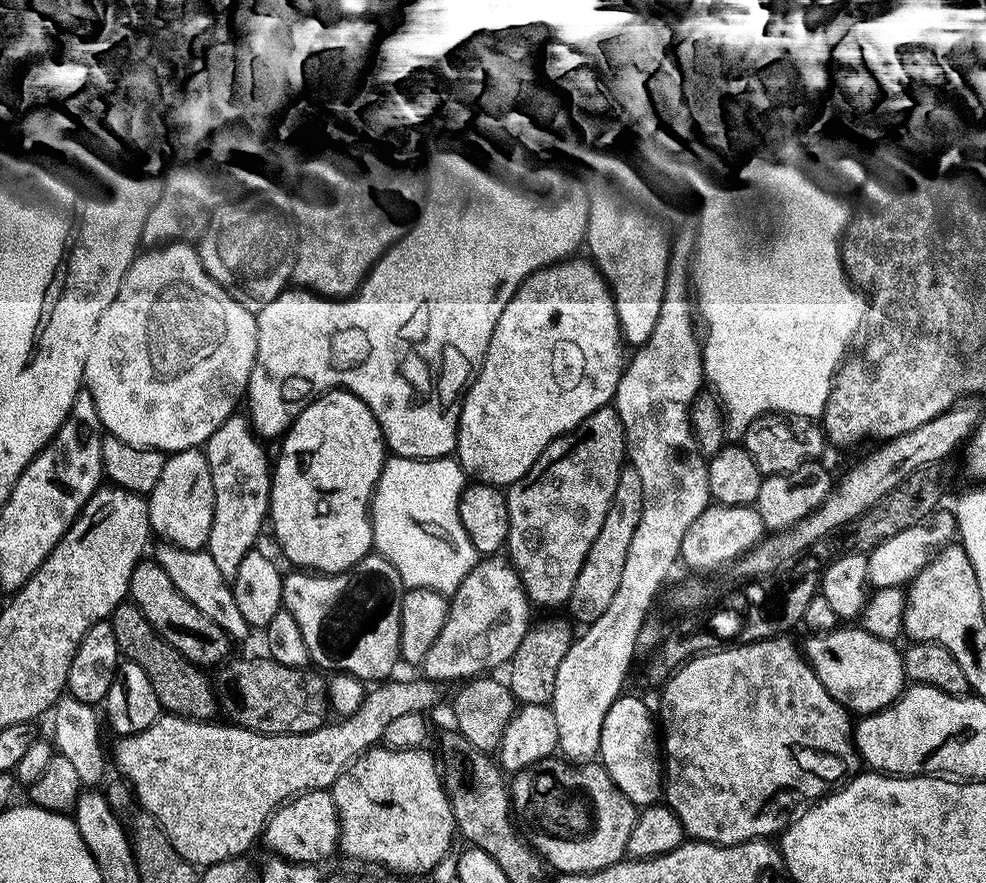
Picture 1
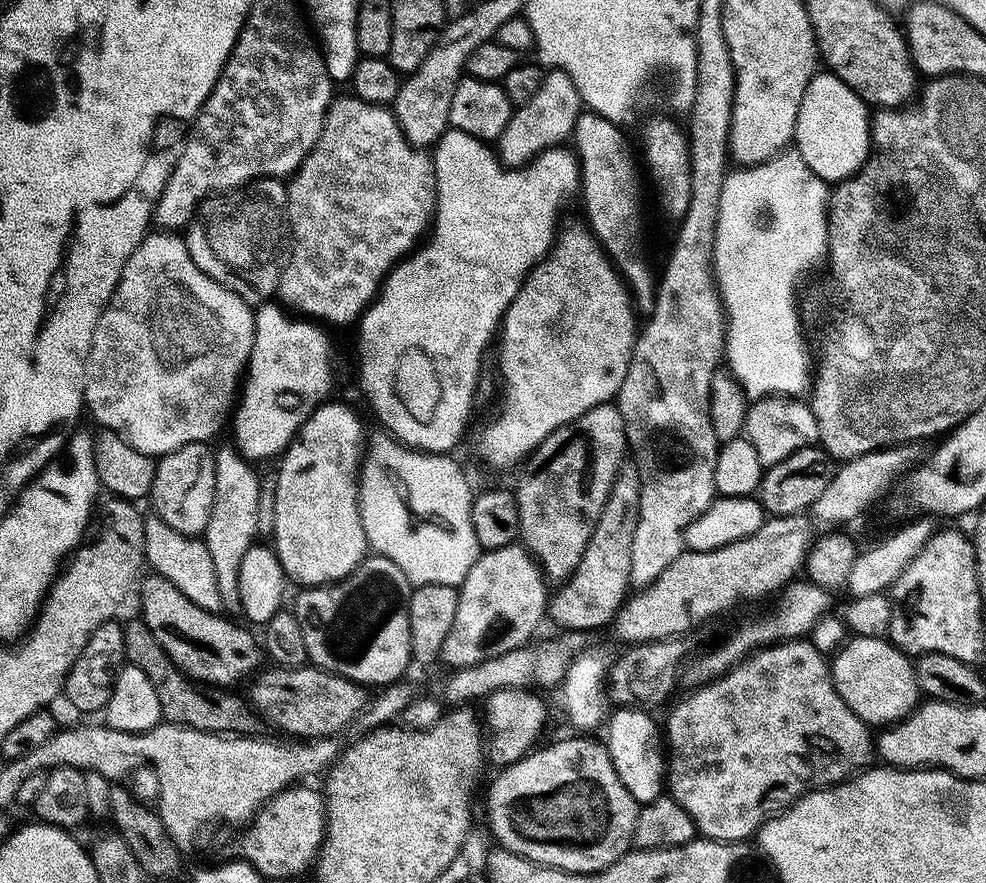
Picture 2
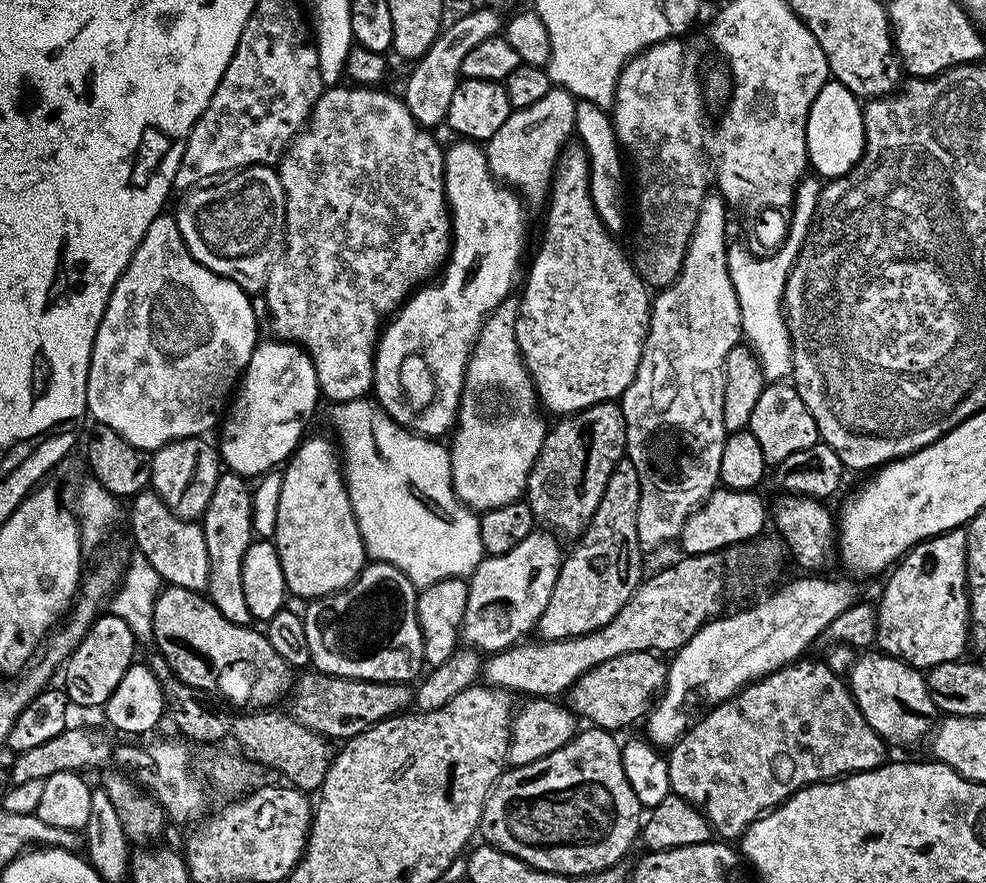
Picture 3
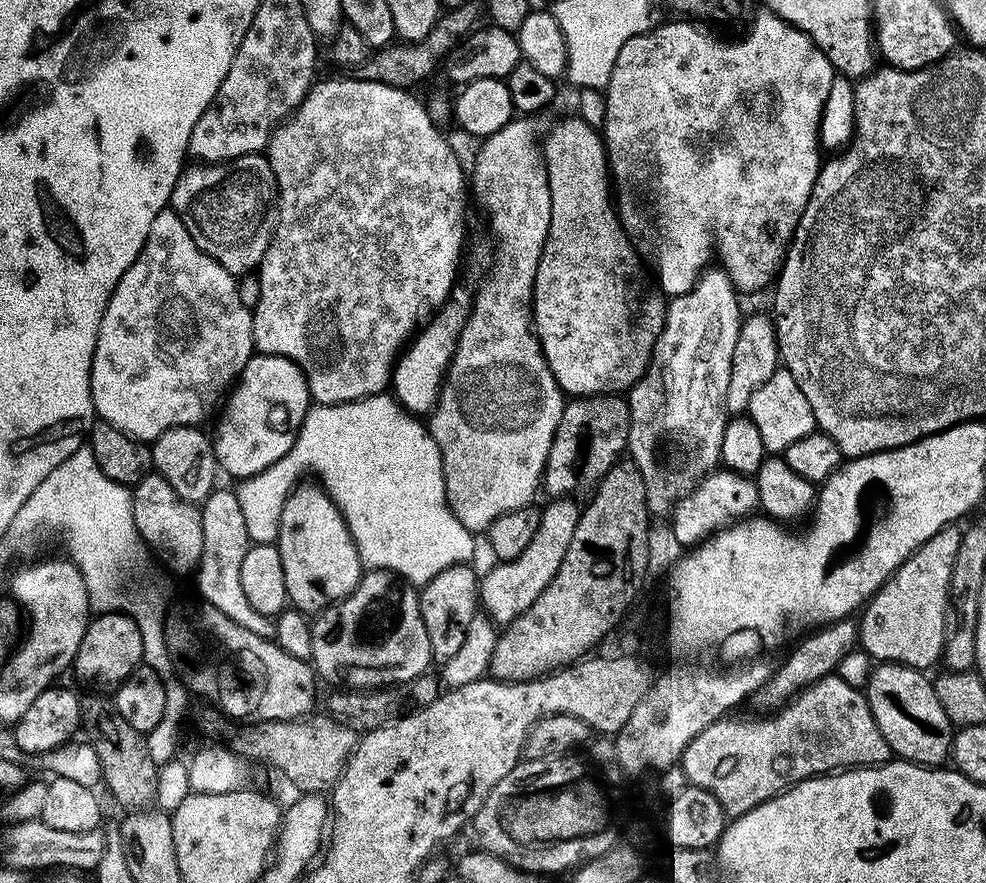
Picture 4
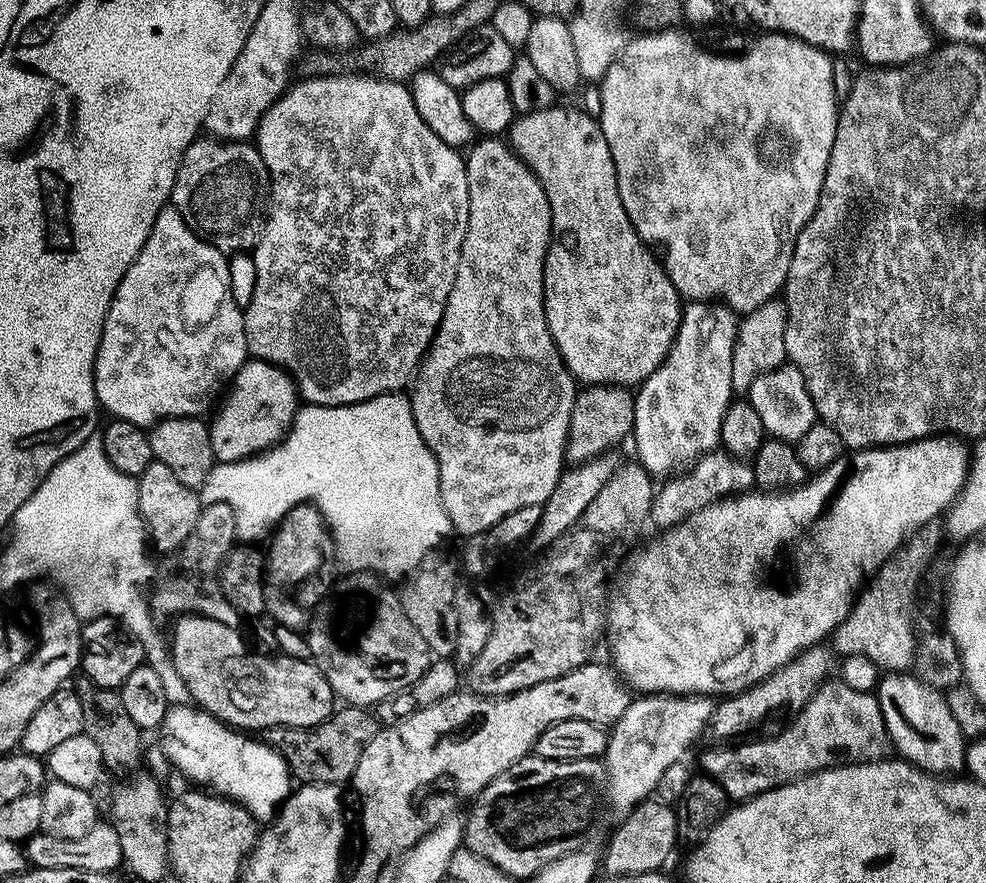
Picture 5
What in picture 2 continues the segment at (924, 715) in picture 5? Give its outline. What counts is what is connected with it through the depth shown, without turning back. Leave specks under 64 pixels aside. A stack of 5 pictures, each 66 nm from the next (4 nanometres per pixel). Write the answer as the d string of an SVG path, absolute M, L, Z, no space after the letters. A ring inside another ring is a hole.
M853 635L831 657L830 667L832 681L842 702L846 702L846 706L850 706L850 710L854 710L854 714L858 714L858 718L862 718L869 726L898 724L901 720L905 720L912 713L912 709L921 703L922 693L919 686L916 685L916 669L913 661L904 652L899 652L887 638Z

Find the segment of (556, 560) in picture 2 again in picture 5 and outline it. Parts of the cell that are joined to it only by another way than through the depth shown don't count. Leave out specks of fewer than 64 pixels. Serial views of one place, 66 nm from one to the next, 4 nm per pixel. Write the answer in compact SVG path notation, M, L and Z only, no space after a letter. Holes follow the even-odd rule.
M589 384L576 393L574 410L568 431L567 463L572 466L585 464L604 452L613 451L624 439L633 435L635 395L618 384Z

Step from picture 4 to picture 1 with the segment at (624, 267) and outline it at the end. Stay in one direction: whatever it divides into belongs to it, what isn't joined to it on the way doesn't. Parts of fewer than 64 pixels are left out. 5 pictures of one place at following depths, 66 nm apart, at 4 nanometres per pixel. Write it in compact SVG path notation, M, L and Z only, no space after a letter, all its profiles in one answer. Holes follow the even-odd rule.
M569 258L560 261L558 264L552 264L549 268L540 268L530 278L522 282L522 286L506 302L506 310L498 318L498 326L494 326L494 334L490 334L490 346L484 355L484 361L477 372L475 380L468 385L467 392L460 406L460 421L456 427L456 451L455 459L461 468L473 481L481 484L491 484L493 486L511 486L521 480L525 474L539 461L540 455L546 450L546 446L560 436L566 436L576 431L590 414L594 414L599 408L607 408L613 403L618 382L624 373L626 363L626 341L620 335L620 323L618 314L614 306L612 291L608 288L608 283L604 281L604 275L598 271L596 265L591 259Z

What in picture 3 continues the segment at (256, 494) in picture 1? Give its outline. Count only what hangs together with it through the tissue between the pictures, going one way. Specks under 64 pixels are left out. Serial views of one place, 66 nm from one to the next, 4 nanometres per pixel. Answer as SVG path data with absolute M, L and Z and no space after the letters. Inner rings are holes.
M227 470L221 471L218 482L214 486L214 494L210 494L210 506L206 506L202 517L202 527L206 538L206 554L210 558L210 578L206 595L212 604L230 622L235 624L251 625L253 623L250 614L250 606L246 606L246 594L242 591L242 558L246 558L246 550L253 542L252 531L252 493L253 489L248 488L249 481L236 472Z

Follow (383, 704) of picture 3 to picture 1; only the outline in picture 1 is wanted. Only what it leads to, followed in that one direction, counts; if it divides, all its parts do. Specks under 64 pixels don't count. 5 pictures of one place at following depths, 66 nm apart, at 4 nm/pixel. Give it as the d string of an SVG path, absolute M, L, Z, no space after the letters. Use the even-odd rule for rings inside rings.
M264 654L253 660L229 659L215 669L214 687L219 711L225 712L228 715L225 717L237 728L249 728L267 736L318 730L330 716L328 684L319 676L319 671L308 671L307 667L282 665Z

